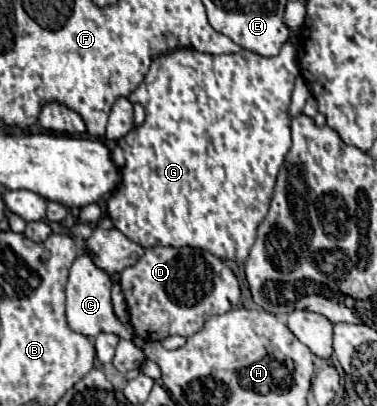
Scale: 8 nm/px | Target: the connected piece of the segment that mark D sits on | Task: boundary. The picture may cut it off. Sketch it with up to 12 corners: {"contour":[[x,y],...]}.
{"contour":[[149,247],[121,273],[143,341],[191,337],[237,307],[215,255]]}

